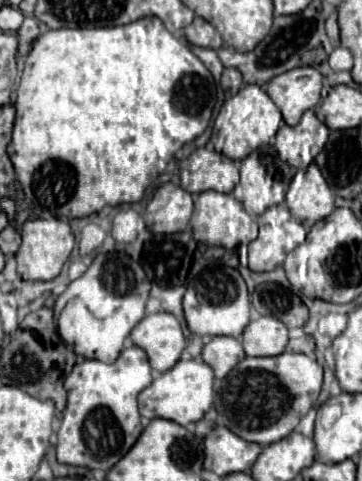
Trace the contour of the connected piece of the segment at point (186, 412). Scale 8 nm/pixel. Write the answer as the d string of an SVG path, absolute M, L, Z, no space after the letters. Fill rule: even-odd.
M179 360L171 370L163 372L139 394L139 412L145 418L167 418L181 426L199 422L213 404L211 366L201 360Z

